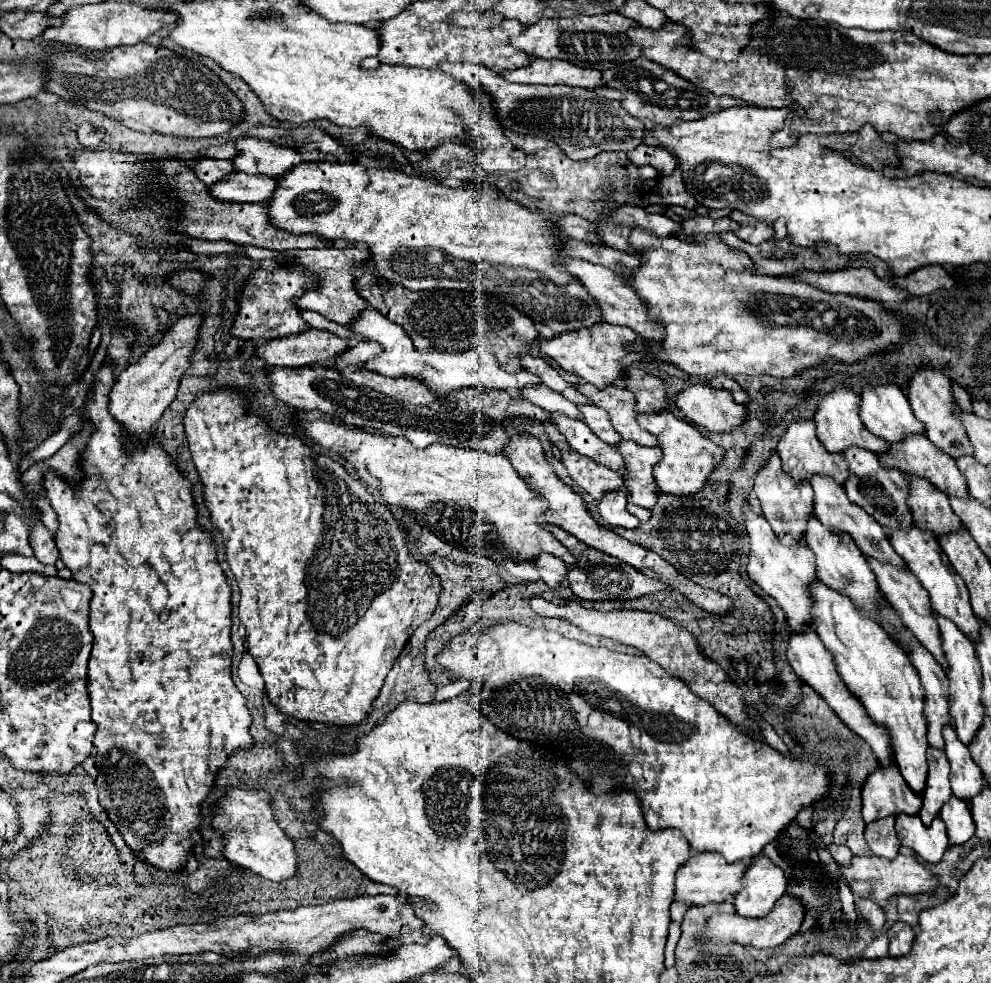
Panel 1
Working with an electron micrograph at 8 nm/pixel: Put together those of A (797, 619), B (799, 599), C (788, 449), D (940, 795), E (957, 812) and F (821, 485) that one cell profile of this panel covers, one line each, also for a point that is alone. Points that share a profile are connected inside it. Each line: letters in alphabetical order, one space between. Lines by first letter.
A B
C
D
E
F

